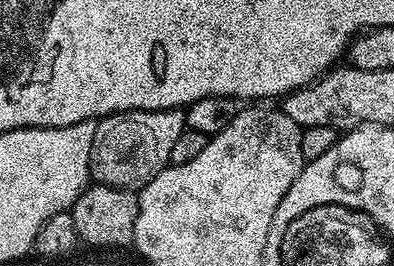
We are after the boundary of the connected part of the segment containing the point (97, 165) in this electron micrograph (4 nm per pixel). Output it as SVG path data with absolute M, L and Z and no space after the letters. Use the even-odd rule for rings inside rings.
M184 109L157 112L116 112L96 121L94 142L90 146L89 177L106 187L139 190L146 187L164 168L172 164L170 150L185 130Z

